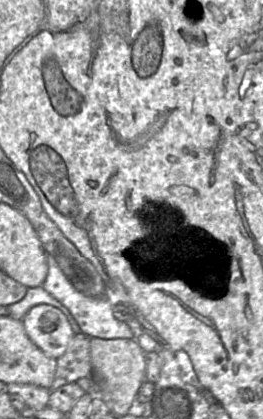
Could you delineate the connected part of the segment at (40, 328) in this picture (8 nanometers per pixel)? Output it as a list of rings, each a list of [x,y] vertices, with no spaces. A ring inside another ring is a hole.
[[[39,304],[32,307],[22,322],[30,340],[54,359],[65,353],[74,336],[65,315],[51,305]]]

